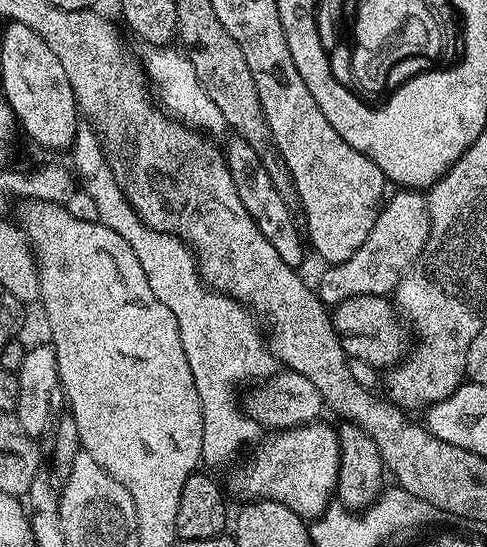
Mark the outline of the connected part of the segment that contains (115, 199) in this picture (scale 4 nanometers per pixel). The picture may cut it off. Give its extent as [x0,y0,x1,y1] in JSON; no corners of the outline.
[70,131,274,465]

